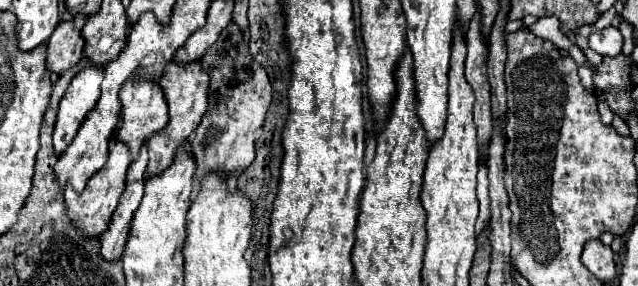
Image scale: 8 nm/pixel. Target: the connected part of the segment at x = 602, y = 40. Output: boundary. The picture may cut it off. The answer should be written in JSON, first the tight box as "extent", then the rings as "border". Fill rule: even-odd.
{"extent":[590,27,622,55],"border":[[[606,27],[600,31],[594,31],[590,35],[590,47],[600,55],[618,55],[622,51],[622,35],[614,27]]]}

